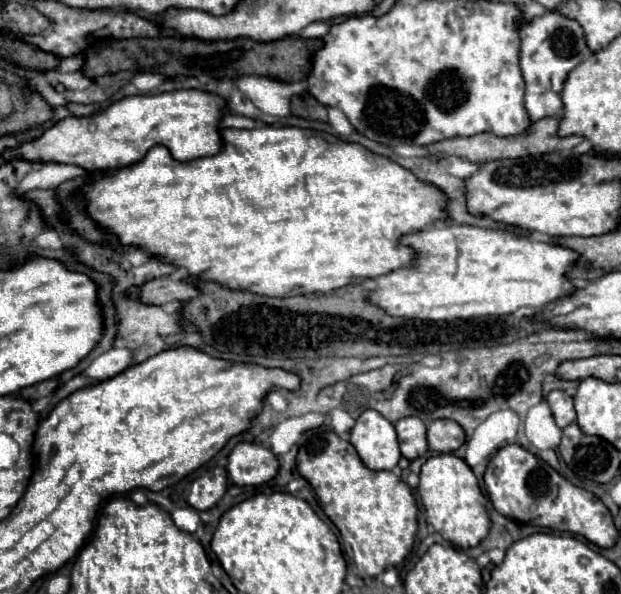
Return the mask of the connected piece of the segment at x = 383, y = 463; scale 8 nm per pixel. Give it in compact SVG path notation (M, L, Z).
M376 410L360 414L350 432L350 442L370 470L392 470L402 456L394 424Z

